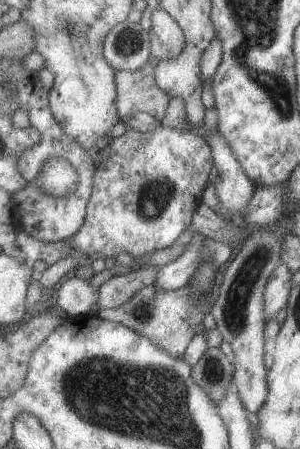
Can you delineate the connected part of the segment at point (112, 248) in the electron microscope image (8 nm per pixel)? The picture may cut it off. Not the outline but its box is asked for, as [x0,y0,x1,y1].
[17,125,216,267]

